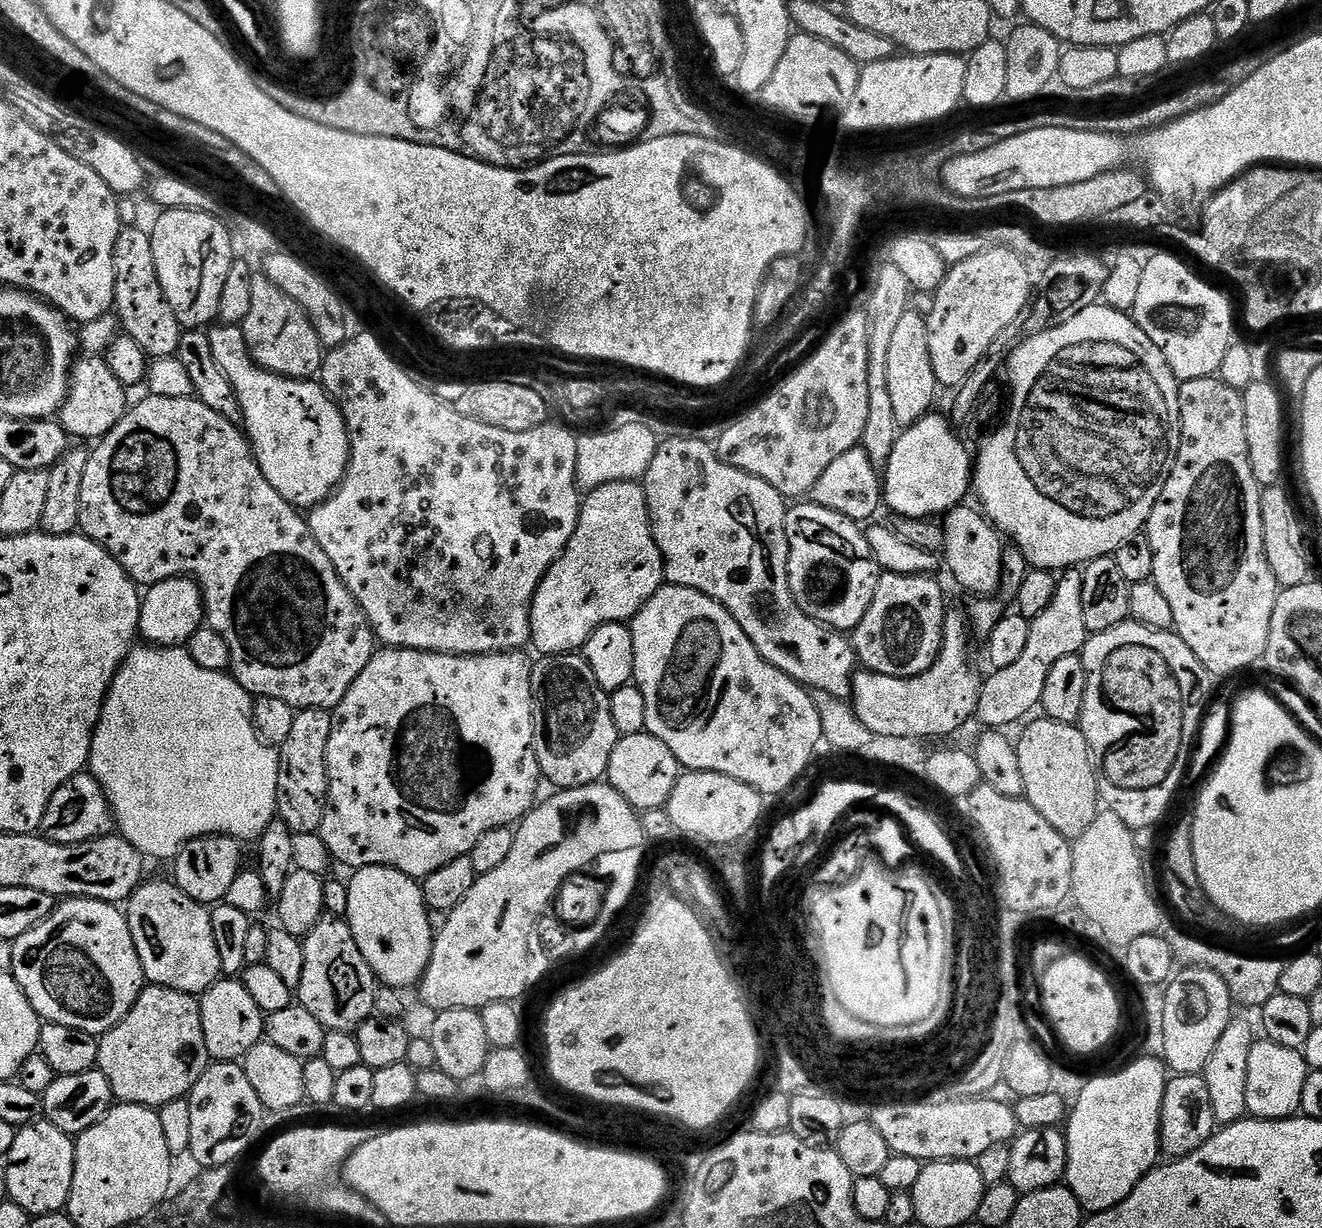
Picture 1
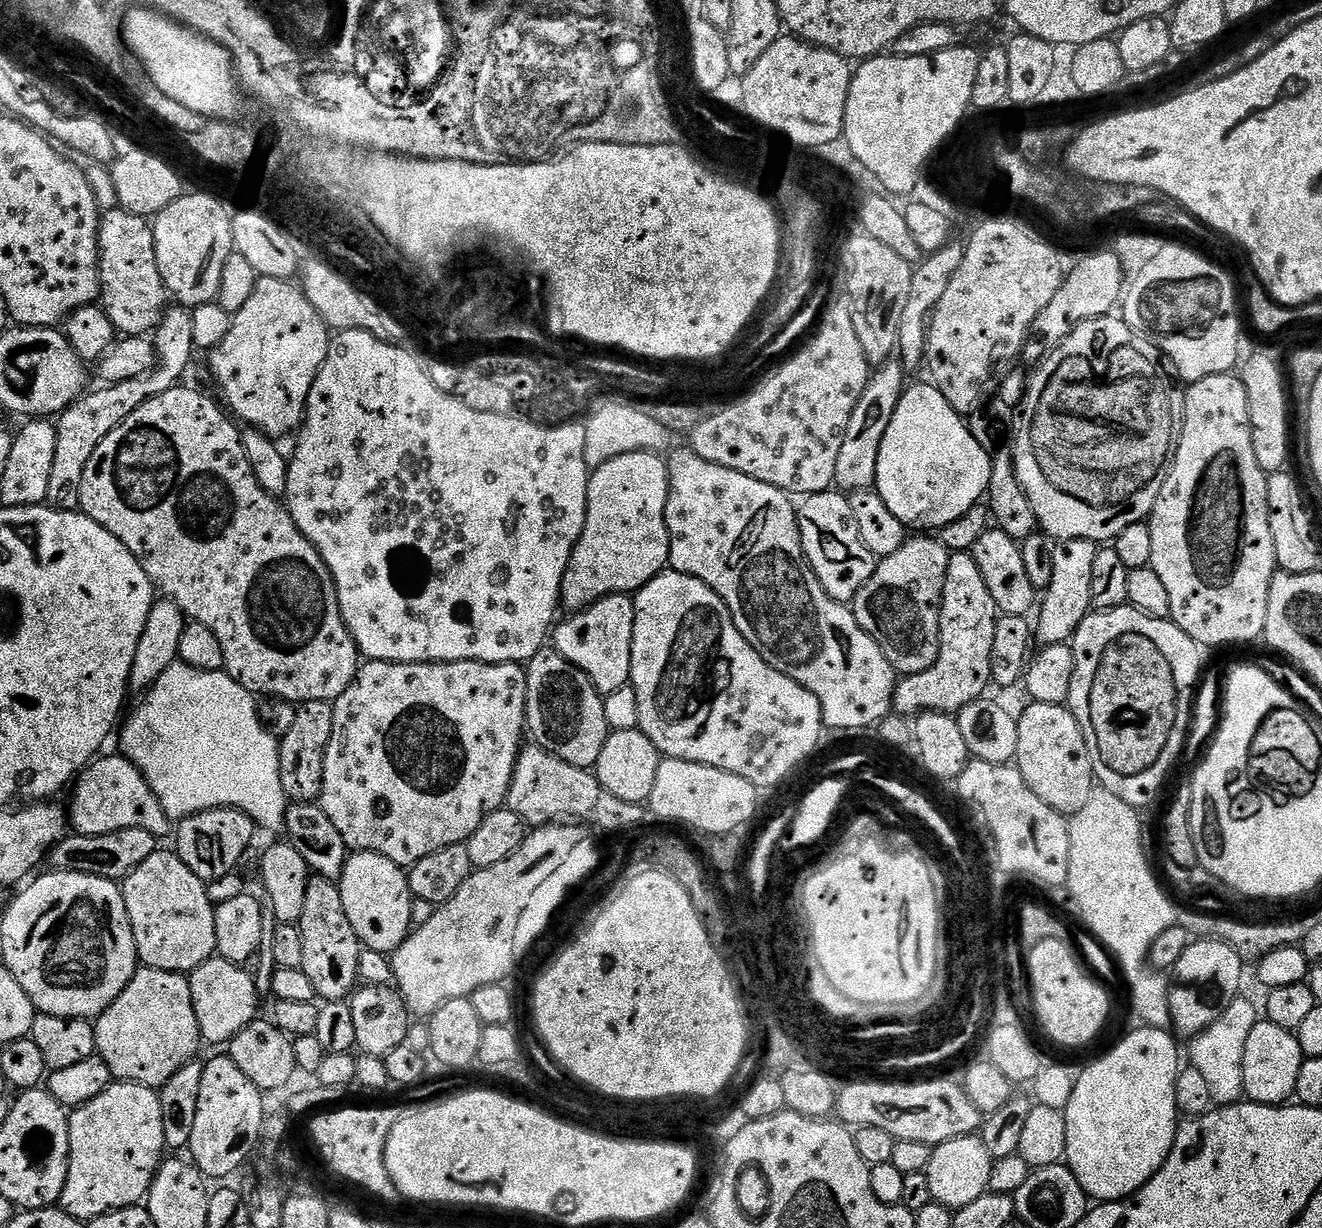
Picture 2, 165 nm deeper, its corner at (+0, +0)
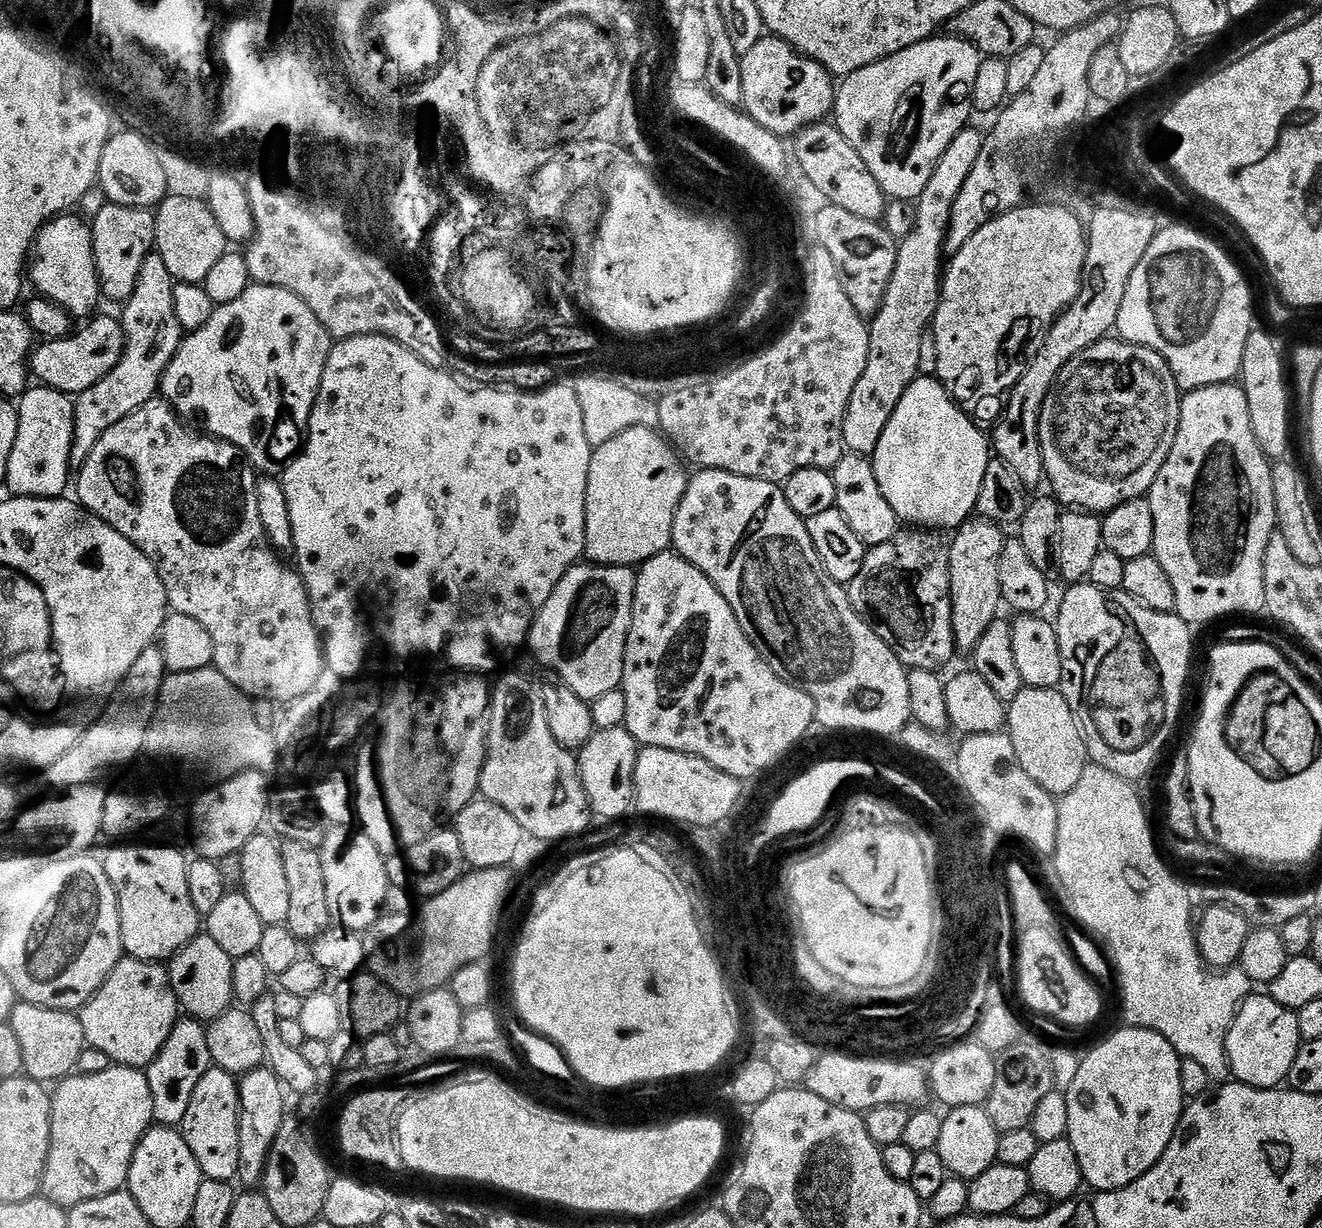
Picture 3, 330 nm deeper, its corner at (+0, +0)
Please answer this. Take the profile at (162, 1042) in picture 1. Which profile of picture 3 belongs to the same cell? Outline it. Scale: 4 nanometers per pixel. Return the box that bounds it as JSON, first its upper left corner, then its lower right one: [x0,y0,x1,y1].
[90,959,182,1068]

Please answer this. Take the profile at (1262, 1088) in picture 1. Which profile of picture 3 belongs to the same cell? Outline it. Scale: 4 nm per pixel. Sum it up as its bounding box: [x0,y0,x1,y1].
[1226,994,1302,1088]

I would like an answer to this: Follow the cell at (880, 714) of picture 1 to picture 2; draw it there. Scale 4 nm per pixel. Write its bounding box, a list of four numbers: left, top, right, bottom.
[893,551,997,718]

